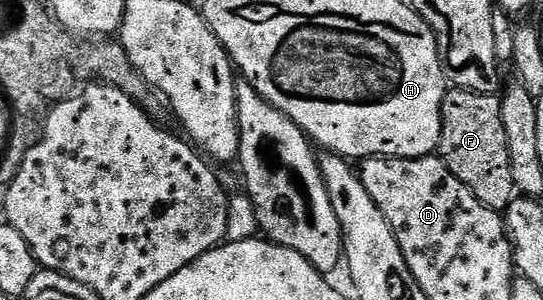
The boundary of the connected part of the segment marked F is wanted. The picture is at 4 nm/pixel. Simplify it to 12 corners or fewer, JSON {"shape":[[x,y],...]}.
{"shape":[[447,90],[437,154],[488,209],[516,198],[501,98]]}

